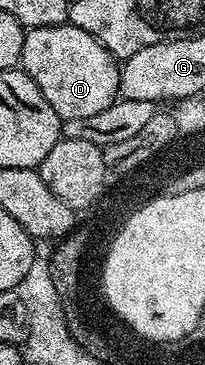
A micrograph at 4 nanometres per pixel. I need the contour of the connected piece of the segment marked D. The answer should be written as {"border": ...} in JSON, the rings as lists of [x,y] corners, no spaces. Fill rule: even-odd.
{"border":[[[70,22],[27,28],[19,66],[42,89],[42,97],[50,101],[50,109],[58,113],[61,121],[91,117],[120,95],[121,64],[86,29],[78,29]]]}

